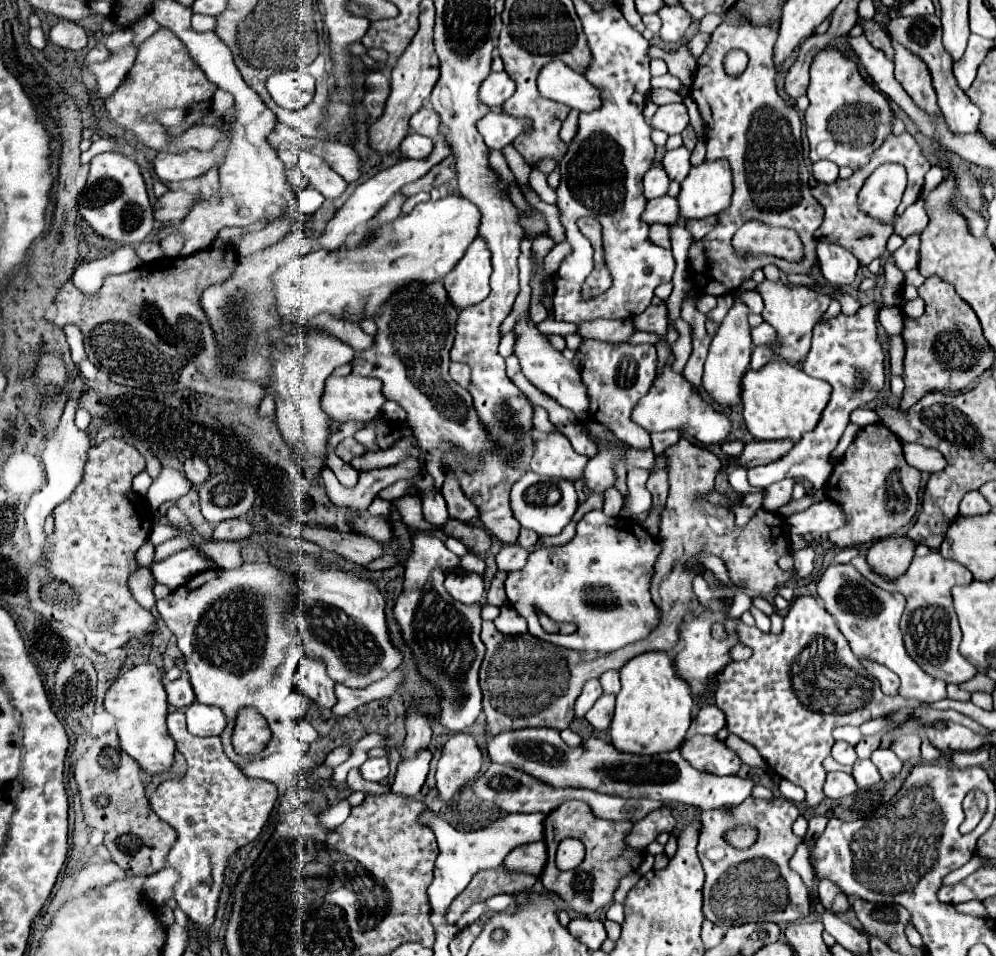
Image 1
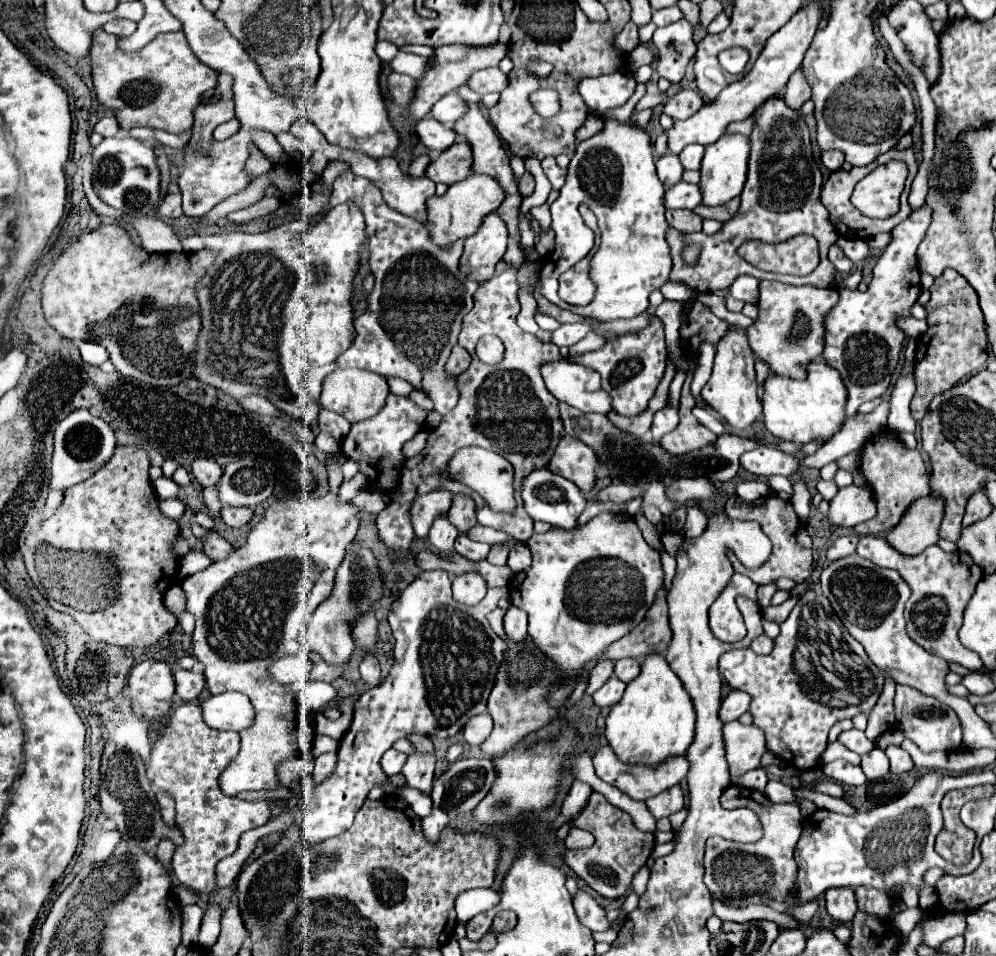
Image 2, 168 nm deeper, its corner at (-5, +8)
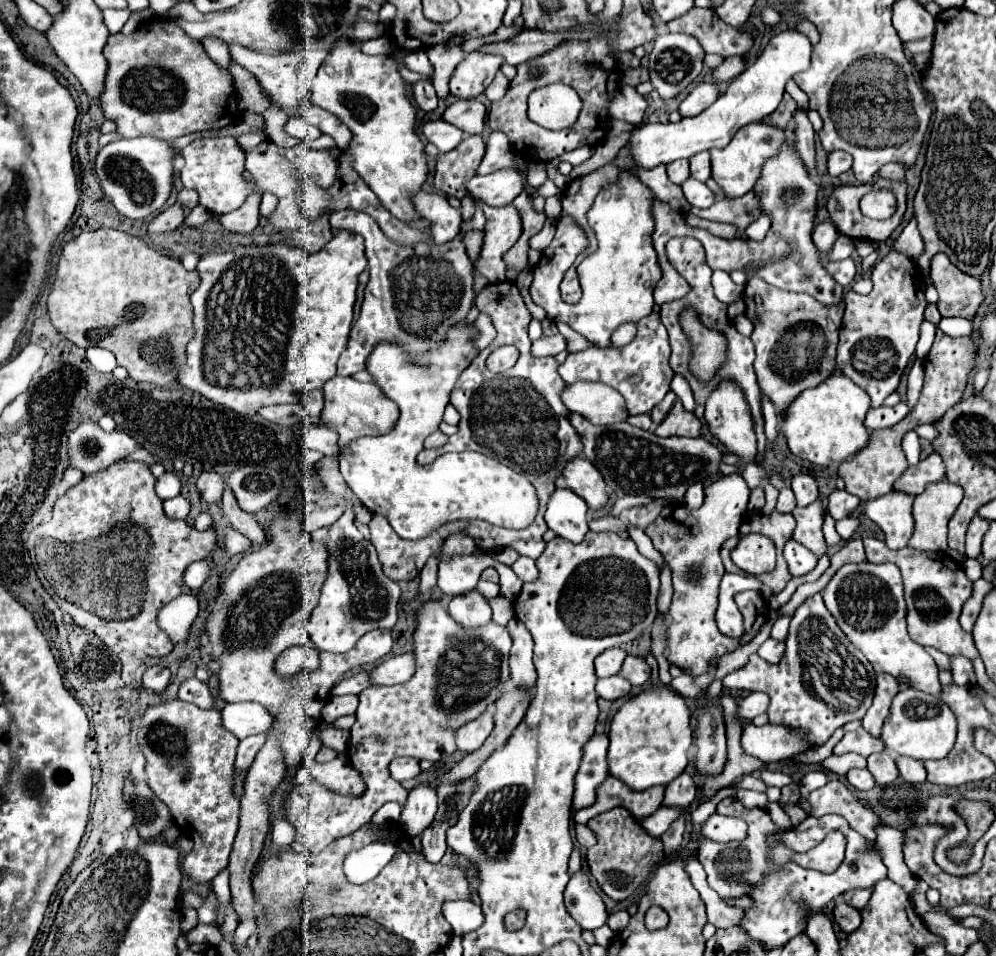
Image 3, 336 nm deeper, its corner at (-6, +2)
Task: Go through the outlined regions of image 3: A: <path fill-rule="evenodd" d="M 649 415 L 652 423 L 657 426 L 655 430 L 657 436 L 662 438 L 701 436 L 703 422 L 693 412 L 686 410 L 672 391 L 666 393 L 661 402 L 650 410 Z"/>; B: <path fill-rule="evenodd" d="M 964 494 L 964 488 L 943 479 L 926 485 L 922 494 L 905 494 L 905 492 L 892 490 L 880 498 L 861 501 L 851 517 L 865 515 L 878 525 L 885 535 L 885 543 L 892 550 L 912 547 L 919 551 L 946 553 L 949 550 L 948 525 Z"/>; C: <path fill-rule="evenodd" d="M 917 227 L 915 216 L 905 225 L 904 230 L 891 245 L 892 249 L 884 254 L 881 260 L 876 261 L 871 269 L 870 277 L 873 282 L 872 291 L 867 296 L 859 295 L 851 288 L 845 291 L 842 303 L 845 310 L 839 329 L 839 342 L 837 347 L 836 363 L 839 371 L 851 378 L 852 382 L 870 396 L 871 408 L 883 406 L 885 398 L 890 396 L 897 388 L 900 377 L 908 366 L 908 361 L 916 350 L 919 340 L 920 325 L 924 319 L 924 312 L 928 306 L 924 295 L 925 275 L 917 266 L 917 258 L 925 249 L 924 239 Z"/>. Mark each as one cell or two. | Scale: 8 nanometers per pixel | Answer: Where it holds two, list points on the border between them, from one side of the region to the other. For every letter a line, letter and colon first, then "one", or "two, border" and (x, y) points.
A: two, border (676, 398), (671, 408), (657, 425)
B: two, border (915, 495), (912, 501), (914, 528), (906, 544), (907, 546)
C: two, border (892, 249), (895, 248), (905, 253), (915, 262)

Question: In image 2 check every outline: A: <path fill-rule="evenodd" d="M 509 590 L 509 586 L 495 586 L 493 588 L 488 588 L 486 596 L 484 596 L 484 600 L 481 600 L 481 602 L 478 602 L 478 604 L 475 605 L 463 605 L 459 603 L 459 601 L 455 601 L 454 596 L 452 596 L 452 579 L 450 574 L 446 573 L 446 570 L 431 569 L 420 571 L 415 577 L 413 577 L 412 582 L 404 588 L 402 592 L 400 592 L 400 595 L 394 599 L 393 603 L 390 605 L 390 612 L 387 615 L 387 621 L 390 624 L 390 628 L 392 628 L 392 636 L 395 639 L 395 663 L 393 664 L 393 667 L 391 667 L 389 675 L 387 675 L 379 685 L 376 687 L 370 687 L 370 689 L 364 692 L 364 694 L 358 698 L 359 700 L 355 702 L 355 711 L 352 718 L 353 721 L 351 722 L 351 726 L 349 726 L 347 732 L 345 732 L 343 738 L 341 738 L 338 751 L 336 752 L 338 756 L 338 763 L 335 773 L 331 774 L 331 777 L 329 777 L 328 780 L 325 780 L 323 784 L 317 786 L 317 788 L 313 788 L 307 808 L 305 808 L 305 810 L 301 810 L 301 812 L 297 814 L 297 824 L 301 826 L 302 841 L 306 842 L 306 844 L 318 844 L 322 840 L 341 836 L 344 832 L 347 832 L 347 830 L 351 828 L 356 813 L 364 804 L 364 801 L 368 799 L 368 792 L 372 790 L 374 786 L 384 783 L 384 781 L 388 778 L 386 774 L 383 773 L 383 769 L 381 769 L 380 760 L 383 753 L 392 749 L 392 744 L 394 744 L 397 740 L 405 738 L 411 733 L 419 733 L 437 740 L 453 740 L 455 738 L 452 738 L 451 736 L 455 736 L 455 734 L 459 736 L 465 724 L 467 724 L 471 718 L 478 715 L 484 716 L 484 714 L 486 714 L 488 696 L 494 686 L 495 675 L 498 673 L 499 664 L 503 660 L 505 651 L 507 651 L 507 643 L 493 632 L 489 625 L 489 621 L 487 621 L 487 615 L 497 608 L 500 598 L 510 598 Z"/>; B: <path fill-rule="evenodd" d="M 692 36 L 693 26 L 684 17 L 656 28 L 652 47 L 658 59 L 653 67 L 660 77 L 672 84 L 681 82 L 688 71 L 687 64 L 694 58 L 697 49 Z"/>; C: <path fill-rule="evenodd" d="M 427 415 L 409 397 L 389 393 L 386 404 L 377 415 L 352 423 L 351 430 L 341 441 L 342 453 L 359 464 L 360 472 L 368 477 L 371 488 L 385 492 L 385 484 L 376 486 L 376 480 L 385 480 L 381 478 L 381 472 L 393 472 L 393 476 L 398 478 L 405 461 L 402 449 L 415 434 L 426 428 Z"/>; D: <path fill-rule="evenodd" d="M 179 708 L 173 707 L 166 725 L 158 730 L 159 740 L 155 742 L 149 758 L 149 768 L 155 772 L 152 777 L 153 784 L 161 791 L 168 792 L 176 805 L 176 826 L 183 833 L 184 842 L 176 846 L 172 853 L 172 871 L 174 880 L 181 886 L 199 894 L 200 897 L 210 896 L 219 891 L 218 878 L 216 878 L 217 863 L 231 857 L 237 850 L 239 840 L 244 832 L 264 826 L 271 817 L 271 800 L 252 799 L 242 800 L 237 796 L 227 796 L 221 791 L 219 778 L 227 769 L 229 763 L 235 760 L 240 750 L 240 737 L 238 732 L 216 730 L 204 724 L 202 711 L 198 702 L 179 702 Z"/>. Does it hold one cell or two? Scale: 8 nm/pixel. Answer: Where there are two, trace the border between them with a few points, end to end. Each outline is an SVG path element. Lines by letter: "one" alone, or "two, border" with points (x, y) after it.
A: one
B: one
C: one
D: one

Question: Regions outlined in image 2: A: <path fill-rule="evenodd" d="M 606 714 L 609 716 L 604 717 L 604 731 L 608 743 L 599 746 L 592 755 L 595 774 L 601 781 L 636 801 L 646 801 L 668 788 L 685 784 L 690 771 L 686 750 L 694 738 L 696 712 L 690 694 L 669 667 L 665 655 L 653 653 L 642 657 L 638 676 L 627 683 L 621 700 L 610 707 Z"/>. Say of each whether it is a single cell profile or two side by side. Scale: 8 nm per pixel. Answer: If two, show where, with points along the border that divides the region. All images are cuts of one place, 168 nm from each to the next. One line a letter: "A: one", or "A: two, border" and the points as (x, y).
A: two, border (608, 743), (608, 746), (621, 760), (632, 764), (656, 766), (670, 755), (685, 755)

